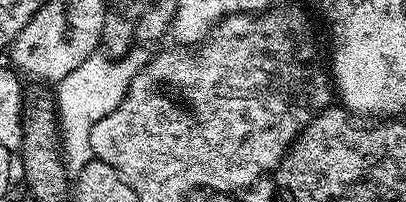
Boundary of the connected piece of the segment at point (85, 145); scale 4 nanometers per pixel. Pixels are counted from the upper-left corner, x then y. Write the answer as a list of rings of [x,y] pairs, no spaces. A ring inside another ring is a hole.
[[[132,50],[118,58],[96,54],[81,62],[81,66],[73,70],[73,74],[65,74],[65,78],[58,81],[59,93],[55,96],[56,102],[59,103],[57,131],[61,145],[61,159],[68,174],[85,170],[87,163],[95,159],[89,135],[91,127],[101,122],[101,118],[113,114],[117,106],[121,106],[133,78],[143,71],[144,63],[145,56],[138,50]]]

